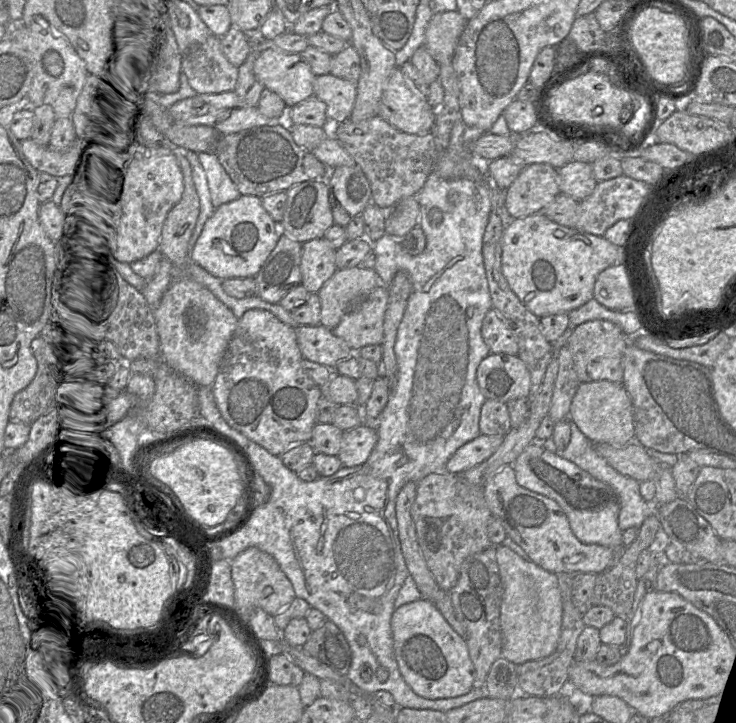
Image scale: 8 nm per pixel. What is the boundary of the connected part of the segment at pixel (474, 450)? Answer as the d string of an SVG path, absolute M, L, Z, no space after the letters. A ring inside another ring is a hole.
M484 435L461 446L448 460L445 471L451 474L462 474L488 459L501 446L505 436Z

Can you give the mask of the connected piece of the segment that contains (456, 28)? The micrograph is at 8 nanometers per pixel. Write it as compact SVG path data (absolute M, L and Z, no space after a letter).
M458 10L433 15L426 29L423 46L438 64L452 62L467 21Z

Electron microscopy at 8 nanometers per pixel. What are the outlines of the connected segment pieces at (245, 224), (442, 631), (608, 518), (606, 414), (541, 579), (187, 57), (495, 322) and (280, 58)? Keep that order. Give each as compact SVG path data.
M241 194L237 199L215 208L213 214L205 222L193 246L190 261L197 263L222 280L226 278L254 277L275 248L281 233L278 223L272 219L271 215L263 207L261 198Z
M427 599L397 608L391 618L394 651L401 675L411 689L426 699L459 697L475 686L475 669L465 639Z
M534 441L513 463L517 483L555 502L565 512L574 536L583 544L599 544L612 549L625 548L622 531L618 525L620 502L615 491L558 452L547 450L541 442Z
M611 381L581 383L572 400L569 419L593 443L624 446L635 440L632 400L622 383Z
M503 544L496 547L496 560L502 584L501 656L515 665L521 665L551 655L558 646L563 617L557 575L530 560L524 560Z
M214 34L201 45L181 51L181 73L198 94L233 91L238 72L223 53L221 37Z
M492 308L485 315L481 333L491 353L518 355L518 341L498 312Z
M266 44L254 63L259 82L275 93L288 108L314 95L315 75L300 53L287 53Z

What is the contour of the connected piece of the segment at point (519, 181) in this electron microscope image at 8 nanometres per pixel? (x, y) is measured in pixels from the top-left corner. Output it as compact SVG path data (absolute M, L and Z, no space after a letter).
M545 163L527 165L506 190L505 206L513 218L541 211L561 193L558 170Z

